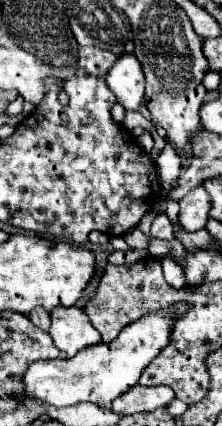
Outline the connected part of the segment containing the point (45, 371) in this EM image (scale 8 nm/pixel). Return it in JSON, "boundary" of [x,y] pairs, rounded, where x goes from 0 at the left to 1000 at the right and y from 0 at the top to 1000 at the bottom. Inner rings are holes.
{"boundary":[[[784,711],[730,721],[721,730],[685,730],[622,754],[595,754],[541,786],[495,805],[405,810],[324,843],[261,843],[261,847],[162,847],[135,852],[99,880],[108,923],[72,932],[81,946],[117,937],[153,937],[180,946],[216,946],[243,955],[306,955],[351,951],[369,941],[405,941],[441,955],[495,955],[495,946],[604,908],[658,866],[658,857],[766,805],[766,782],[793,754],[856,725],[847,711]]]}

